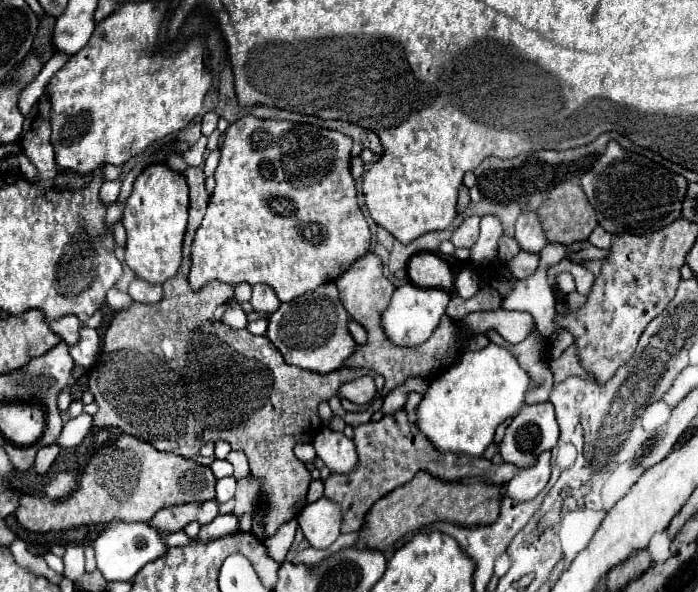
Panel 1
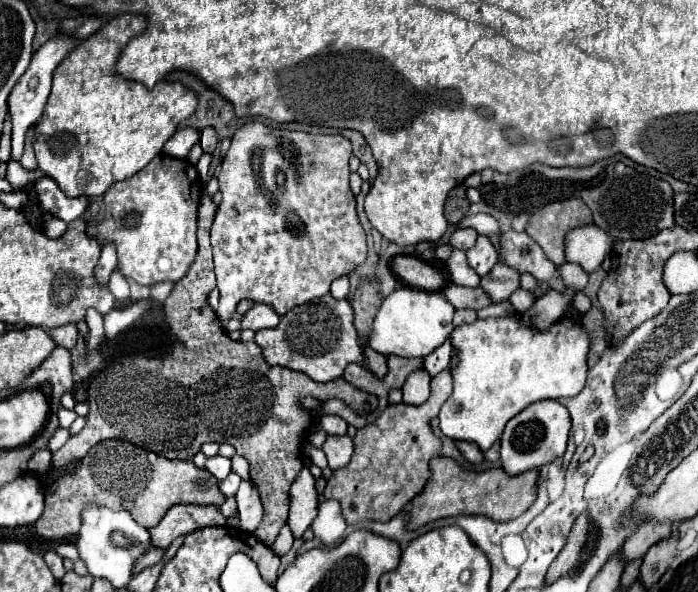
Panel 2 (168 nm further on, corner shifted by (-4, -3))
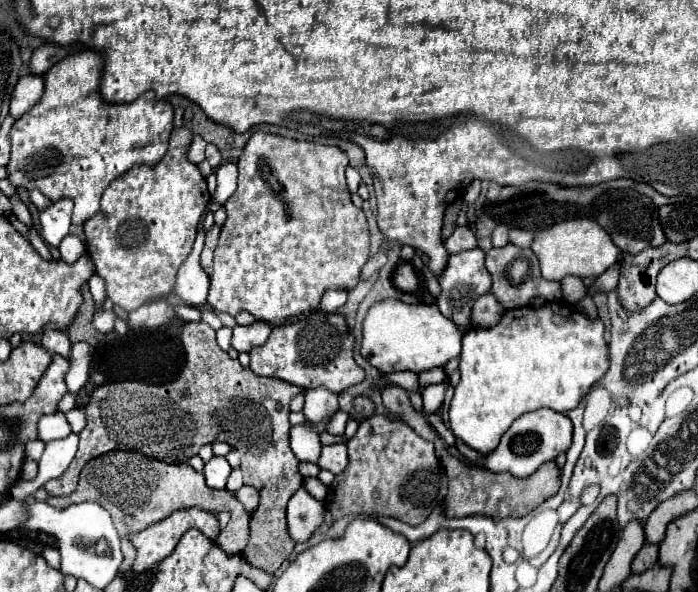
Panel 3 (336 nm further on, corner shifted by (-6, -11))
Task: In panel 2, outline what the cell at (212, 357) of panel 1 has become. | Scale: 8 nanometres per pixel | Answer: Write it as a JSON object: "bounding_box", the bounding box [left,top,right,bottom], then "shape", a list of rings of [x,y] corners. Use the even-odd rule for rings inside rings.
{"bounding_box":[53,191,378,545],"shape":[[[203,191],[197,215],[197,241],[199,251],[189,265],[189,271],[177,281],[173,293],[163,303],[169,325],[179,325],[179,339],[193,351],[193,379],[185,387],[185,395],[193,395],[195,419],[189,415],[175,415],[175,409],[155,409],[155,405],[141,405],[141,357],[129,357],[103,369],[89,385],[89,413],[81,433],[73,435],[59,451],[53,453],[53,469],[63,469],[87,455],[87,451],[105,439],[121,439],[153,451],[167,459],[191,459],[203,443],[231,443],[241,457],[249,461],[251,481],[257,485],[263,501],[263,521],[255,529],[255,537],[265,545],[273,545],[289,511],[289,485],[303,469],[301,439],[311,429],[309,411],[299,409],[299,399],[313,395],[319,401],[341,399],[363,417],[367,416],[365,403],[376,410],[378,399],[361,393],[345,379],[315,383],[299,371],[285,367],[269,367],[255,343],[231,341],[223,333],[217,315],[207,305],[207,293],[215,289],[215,273],[209,245],[209,229],[217,205]]]}

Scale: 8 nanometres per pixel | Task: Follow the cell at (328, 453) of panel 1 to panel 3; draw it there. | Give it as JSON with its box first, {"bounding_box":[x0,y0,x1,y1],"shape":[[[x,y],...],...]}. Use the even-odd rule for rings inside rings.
{"bounding_box":[319,443,347,473],"shape":[[[335,443],[335,445],[327,445],[323,447],[321,451],[321,457],[319,457],[319,467],[321,469],[327,469],[331,473],[341,473],[345,467],[347,467],[347,443]]]}

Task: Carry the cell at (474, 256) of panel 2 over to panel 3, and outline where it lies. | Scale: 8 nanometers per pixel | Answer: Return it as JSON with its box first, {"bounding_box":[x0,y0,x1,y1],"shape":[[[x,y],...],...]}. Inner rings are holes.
{"bounding_box":[437,247,491,331],"shape":[[[475,247],[469,251],[461,251],[459,255],[451,255],[447,271],[439,277],[439,283],[441,283],[443,291],[437,299],[437,305],[439,305],[441,313],[451,317],[463,331],[465,329],[463,325],[471,323],[469,315],[471,315],[471,307],[473,307],[475,299],[479,299],[479,295],[483,295],[491,289],[491,275],[485,267],[485,253],[479,247]]]}

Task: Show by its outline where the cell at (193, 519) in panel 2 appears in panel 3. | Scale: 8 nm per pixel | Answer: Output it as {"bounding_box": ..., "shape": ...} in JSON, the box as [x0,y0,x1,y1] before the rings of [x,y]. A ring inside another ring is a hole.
{"bounding_box":[131,507,221,573],"shape":[[[199,507],[175,511],[175,513],[171,513],[167,519],[155,523],[155,525],[147,527],[143,533],[131,537],[133,545],[137,547],[137,559],[135,559],[135,563],[133,563],[133,573],[143,573],[143,571],[151,569],[153,565],[161,563],[167,555],[173,553],[173,549],[175,549],[177,541],[181,539],[181,535],[183,535],[185,531],[189,531],[189,529],[199,529],[199,531],[201,531],[203,535],[207,535],[209,539],[217,539],[219,531],[221,531],[217,517],[215,517],[213,513],[209,513],[209,511],[203,511],[203,509],[199,509]]]}

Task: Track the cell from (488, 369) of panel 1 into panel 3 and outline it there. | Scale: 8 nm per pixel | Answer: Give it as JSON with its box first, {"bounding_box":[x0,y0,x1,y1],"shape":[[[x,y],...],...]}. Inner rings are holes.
{"bounding_box":[449,301,609,453],"shape":[[[567,301],[547,303],[539,309],[521,307],[505,311],[499,325],[491,329],[471,329],[463,335],[463,351],[459,361],[459,385],[449,407],[451,433],[475,451],[491,453],[497,449],[501,435],[523,413],[549,407],[555,411],[571,411],[589,393],[589,389],[605,375],[609,367],[605,327],[601,319],[587,319],[575,305]]]}

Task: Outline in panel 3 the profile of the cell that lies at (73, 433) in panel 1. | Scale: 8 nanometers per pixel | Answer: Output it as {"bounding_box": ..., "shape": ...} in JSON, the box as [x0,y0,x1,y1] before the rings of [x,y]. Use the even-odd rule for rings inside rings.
{"bounding_box":[25,439,45,461],"shape":[[[37,439],[37,441],[27,441],[27,449],[25,449],[27,459],[39,461],[41,455],[43,455],[43,451],[45,451],[45,443],[43,443],[41,439]]]}

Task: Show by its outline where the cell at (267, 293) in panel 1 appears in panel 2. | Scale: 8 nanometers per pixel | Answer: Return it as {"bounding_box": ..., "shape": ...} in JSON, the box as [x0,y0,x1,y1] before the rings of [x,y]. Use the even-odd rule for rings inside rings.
{"bounding_box":[241,303,281,331],"shape":[[[257,303],[257,305],[253,305],[253,307],[243,315],[243,319],[241,319],[241,331],[243,331],[243,329],[251,329],[251,331],[273,329],[273,327],[277,327],[279,319],[281,319],[281,317],[279,317],[271,307],[267,307],[267,305],[263,305],[263,303]]]}

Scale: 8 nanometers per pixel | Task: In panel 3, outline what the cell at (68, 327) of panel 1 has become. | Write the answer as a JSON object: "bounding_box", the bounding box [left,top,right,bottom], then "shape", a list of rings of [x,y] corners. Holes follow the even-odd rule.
{"bounding_box":[41,329,71,357],"shape":[[[47,329],[43,331],[43,337],[41,337],[41,345],[49,351],[49,353],[57,353],[57,355],[63,355],[63,357],[71,357],[71,343],[69,343],[69,337],[65,331],[57,331],[57,329]]]}

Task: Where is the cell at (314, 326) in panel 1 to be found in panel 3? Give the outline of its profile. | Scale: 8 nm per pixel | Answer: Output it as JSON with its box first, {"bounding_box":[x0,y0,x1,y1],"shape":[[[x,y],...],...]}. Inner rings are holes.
{"bounding_box":[249,311,365,393],"shape":[[[313,311],[303,317],[303,321],[273,327],[271,339],[249,351],[251,369],[261,377],[277,377],[287,383],[293,383],[303,389],[325,387],[333,393],[341,393],[343,389],[365,379],[365,371],[353,359],[355,339],[349,333],[347,321],[341,313],[323,313]]]}

